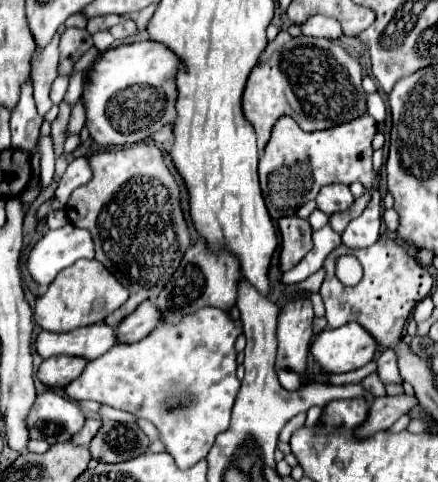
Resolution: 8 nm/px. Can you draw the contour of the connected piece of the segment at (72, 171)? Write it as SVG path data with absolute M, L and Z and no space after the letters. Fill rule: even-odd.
M78 157L78 159L74 159L74 161L68 165L64 177L62 177L60 183L58 183L56 199L58 199L62 205L66 205L70 193L72 193L76 187L88 183L90 179L92 179L92 171L90 171L88 159L86 159L86 157Z

